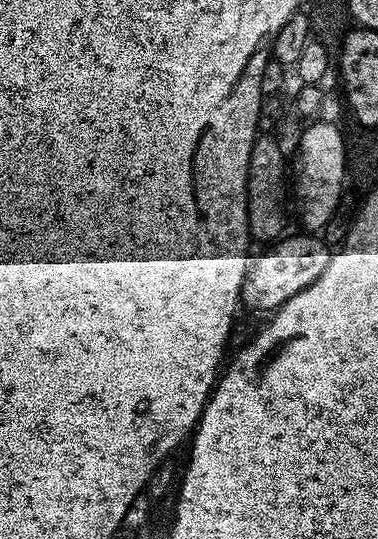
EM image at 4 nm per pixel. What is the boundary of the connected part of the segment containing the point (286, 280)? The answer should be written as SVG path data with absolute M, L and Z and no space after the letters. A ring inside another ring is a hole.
M284 235L268 247L271 248L268 252L263 252L256 260L254 257L250 261L239 295L244 309L252 308L255 312L274 313L275 309L289 302L293 294L301 294L301 290L313 286L313 282L317 282L317 278L325 274L325 266L329 266L331 261L332 249L327 248L325 241L318 240L318 235L303 235L305 236Z

